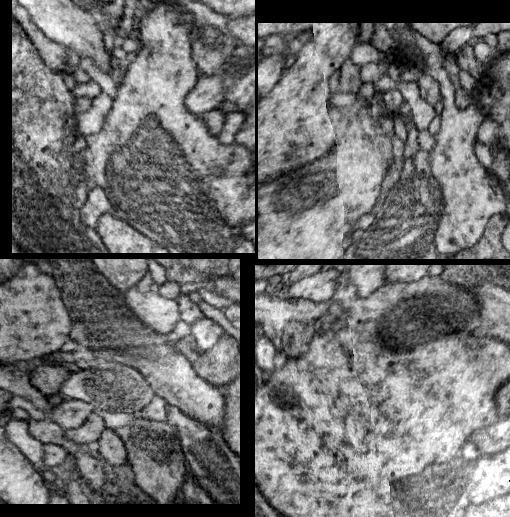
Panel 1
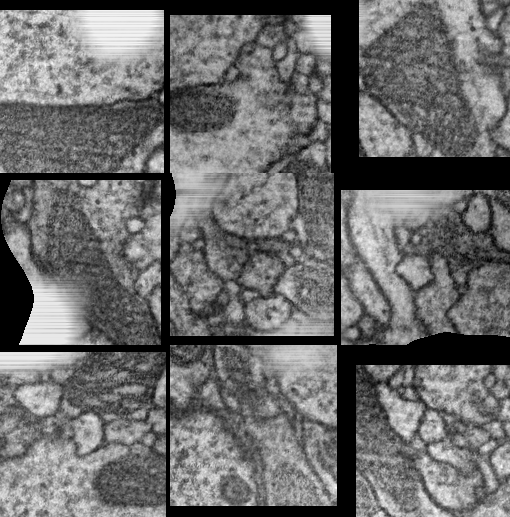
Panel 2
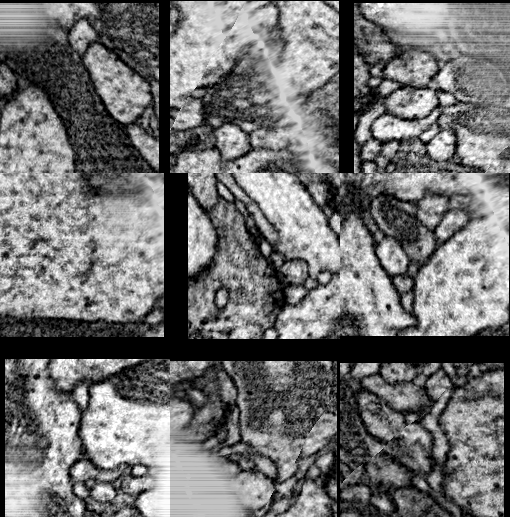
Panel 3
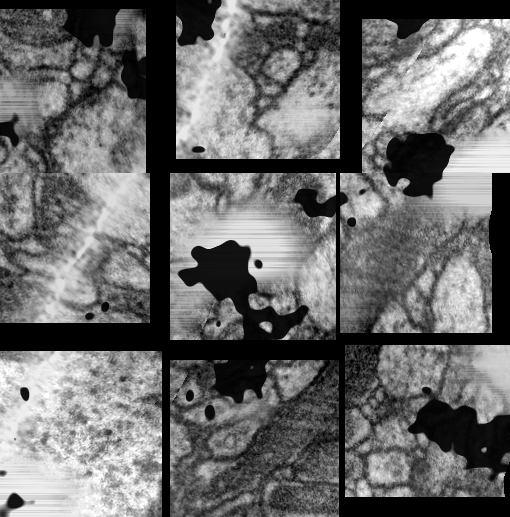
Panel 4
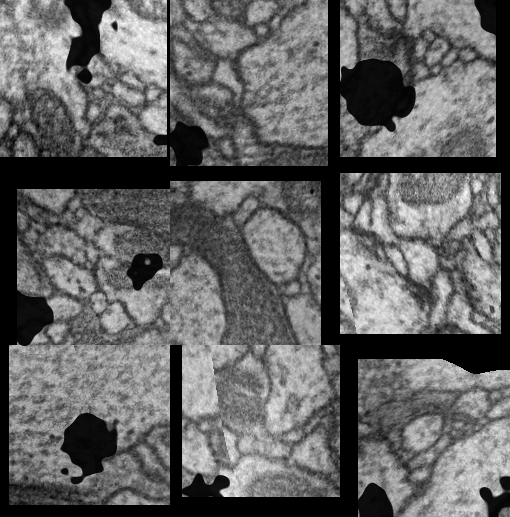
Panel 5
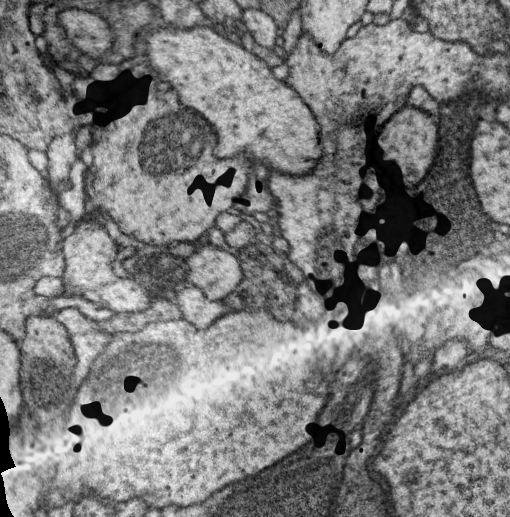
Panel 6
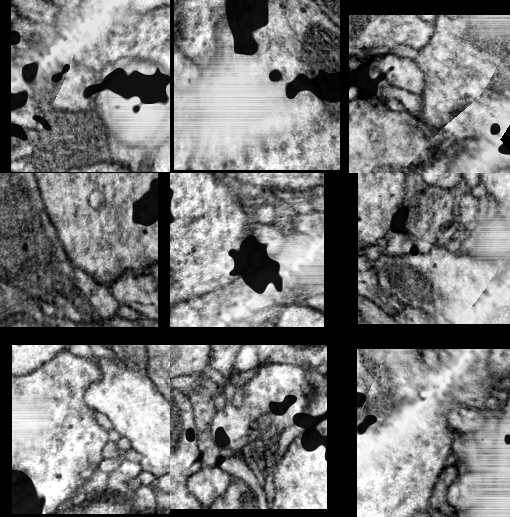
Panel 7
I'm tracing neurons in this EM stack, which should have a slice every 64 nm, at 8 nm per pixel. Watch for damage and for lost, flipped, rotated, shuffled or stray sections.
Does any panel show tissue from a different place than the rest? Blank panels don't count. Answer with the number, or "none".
none

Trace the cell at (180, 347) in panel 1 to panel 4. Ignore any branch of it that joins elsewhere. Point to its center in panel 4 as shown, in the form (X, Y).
(229, 442)

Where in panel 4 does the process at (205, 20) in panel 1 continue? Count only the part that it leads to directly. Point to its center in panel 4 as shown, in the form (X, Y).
(274, 30)

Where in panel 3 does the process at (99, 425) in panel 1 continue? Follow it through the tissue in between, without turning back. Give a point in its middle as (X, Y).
(387, 129)

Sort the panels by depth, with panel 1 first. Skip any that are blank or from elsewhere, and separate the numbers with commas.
1, 2, 3, 4, 5, 6, 7

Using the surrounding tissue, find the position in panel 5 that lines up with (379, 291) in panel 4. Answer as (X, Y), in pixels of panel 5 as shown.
(205, 246)

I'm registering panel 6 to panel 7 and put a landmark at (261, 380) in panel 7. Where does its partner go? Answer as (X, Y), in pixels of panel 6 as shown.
(76, 270)

